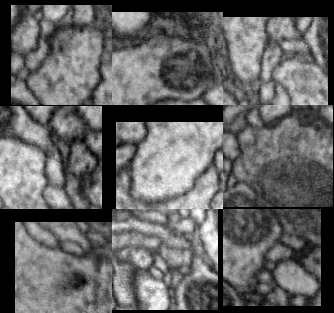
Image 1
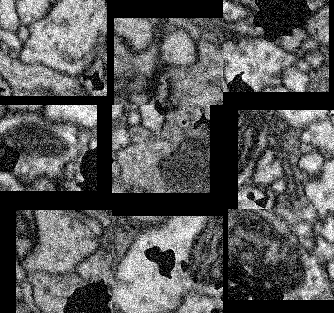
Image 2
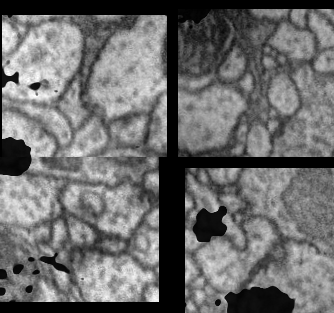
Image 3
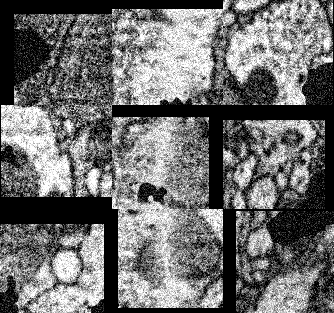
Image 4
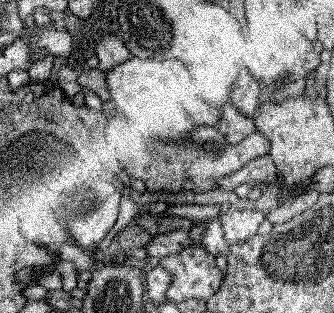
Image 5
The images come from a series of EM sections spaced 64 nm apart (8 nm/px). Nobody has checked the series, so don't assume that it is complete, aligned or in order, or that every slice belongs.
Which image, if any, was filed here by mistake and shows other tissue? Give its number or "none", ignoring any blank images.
4

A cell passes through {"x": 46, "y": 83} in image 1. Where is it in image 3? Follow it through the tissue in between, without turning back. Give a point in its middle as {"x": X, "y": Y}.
{"x": 39, "y": 71}

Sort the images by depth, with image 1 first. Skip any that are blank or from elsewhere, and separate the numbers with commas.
1, 5, 2, 3

